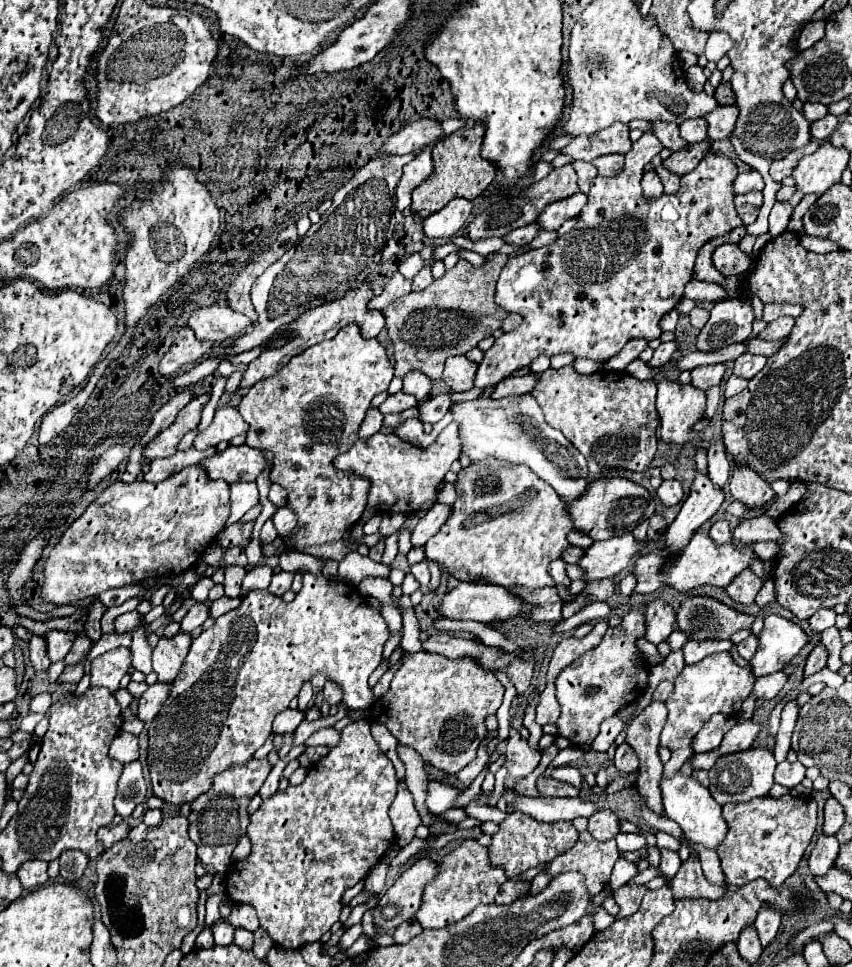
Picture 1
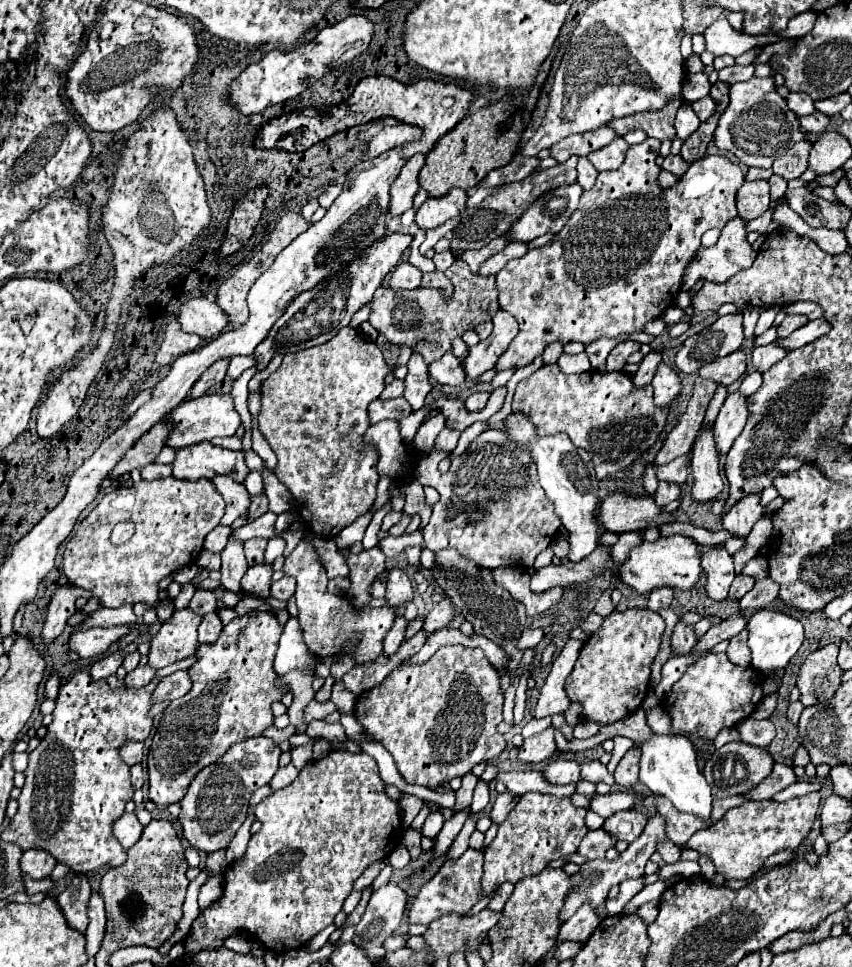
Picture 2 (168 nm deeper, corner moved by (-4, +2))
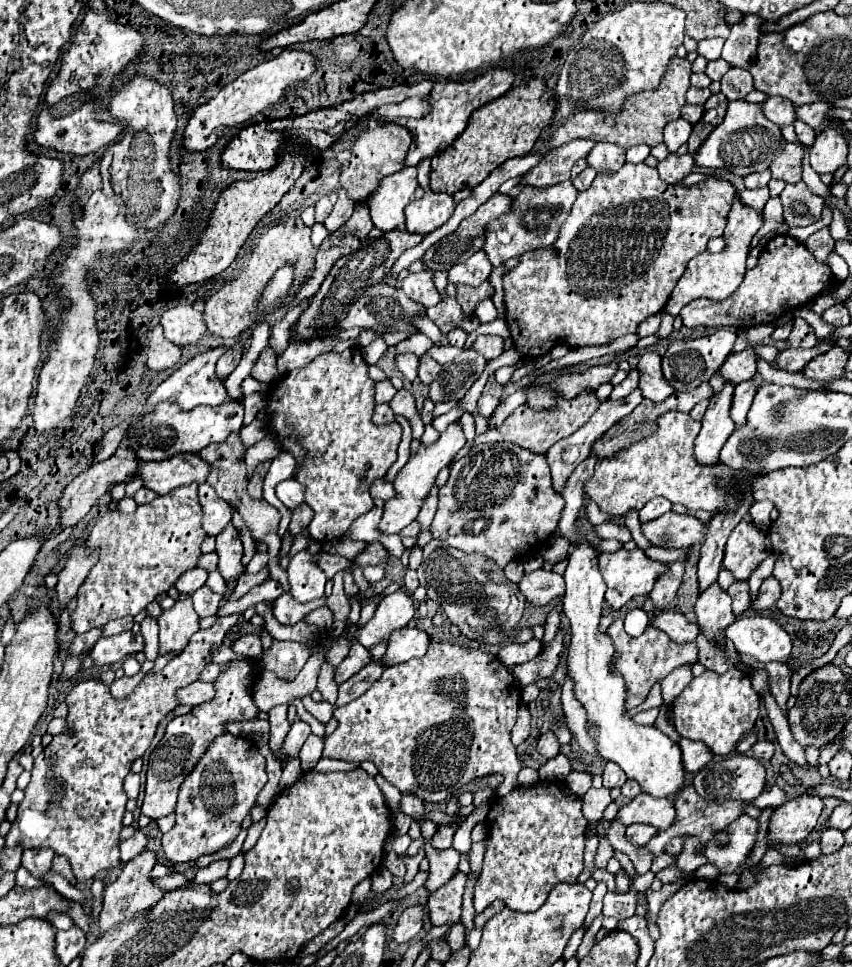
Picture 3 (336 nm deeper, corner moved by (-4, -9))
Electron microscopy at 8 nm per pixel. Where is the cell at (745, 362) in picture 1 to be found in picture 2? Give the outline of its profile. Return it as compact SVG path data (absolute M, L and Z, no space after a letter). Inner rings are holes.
M769 344L769 346L761 346L761 348L755 348L751 352L751 366L753 370L757 372L767 372L773 364L777 364L779 360L783 360L787 354L787 350L775 346L775 344Z

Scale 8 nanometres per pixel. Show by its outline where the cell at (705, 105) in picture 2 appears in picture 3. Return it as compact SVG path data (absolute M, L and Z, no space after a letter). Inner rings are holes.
M685 103L683 109L681 109L681 117L689 123L697 123L703 115L703 105L691 105L691 103Z

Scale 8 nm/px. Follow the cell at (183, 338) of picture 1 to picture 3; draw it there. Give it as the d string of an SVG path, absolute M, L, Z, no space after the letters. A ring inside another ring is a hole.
M159 325L153 327L151 341L149 341L149 353L147 353L147 367L153 371L161 371L161 369L169 369L177 365L179 359L181 359L181 347L167 341Z

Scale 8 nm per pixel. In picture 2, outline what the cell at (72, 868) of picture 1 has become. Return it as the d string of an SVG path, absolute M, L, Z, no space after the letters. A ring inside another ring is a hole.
M75 874L75 878L67 886L67 890L57 896L57 902L63 908L69 926L77 928L79 932L85 932L85 928L87 928L89 898L91 898L91 886L89 886L87 874Z

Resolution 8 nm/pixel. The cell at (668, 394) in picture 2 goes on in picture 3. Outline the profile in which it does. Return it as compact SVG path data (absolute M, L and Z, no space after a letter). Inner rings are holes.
M649 351L639 359L637 371L639 371L639 389L643 397L651 401L663 401L673 393L673 387L661 375L661 357L655 351Z

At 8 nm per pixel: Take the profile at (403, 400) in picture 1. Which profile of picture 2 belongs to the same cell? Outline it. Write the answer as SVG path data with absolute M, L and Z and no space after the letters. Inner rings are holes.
M395 378L391 384L387 384L387 386L385 386L385 390L383 390L381 398L383 398L383 400L399 398L399 396L403 396L403 392L405 392L405 384L403 384L403 380L397 380L397 378Z

